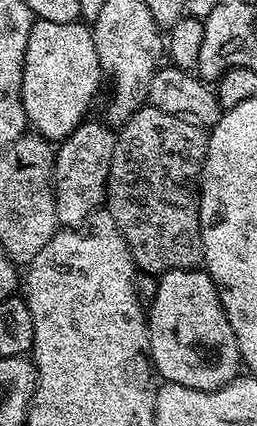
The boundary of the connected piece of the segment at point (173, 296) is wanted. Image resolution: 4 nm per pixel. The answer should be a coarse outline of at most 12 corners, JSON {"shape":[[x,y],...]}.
{"shape":[[207,271],[158,279],[146,315],[161,381],[209,392],[241,375]]}

